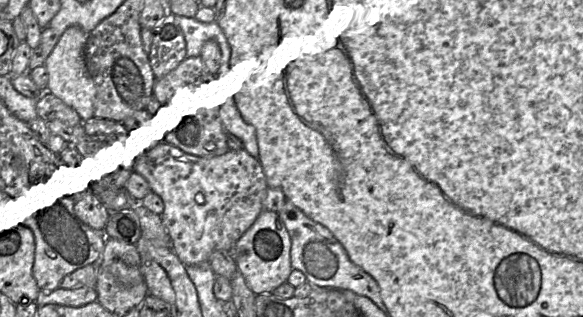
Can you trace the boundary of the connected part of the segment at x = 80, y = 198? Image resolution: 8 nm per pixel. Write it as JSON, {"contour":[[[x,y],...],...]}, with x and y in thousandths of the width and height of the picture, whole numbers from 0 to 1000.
{"contour":[[[151,584],[132,612],[125,612],[125,659],[148,710],[178,729],[185,659]]]}

